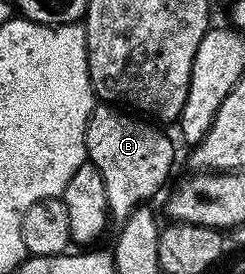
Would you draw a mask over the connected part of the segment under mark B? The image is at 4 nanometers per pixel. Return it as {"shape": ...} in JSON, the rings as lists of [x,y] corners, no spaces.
{"shape":[[[108,103],[97,104],[90,115],[88,127],[85,131],[86,154],[89,162],[100,171],[104,179],[105,194],[108,198],[108,205],[111,220],[118,225],[126,221],[132,210],[140,204],[149,202],[165,183],[170,175],[174,163],[174,145],[171,139],[162,131],[159,126],[142,123],[132,119],[131,114],[116,108]]]}

